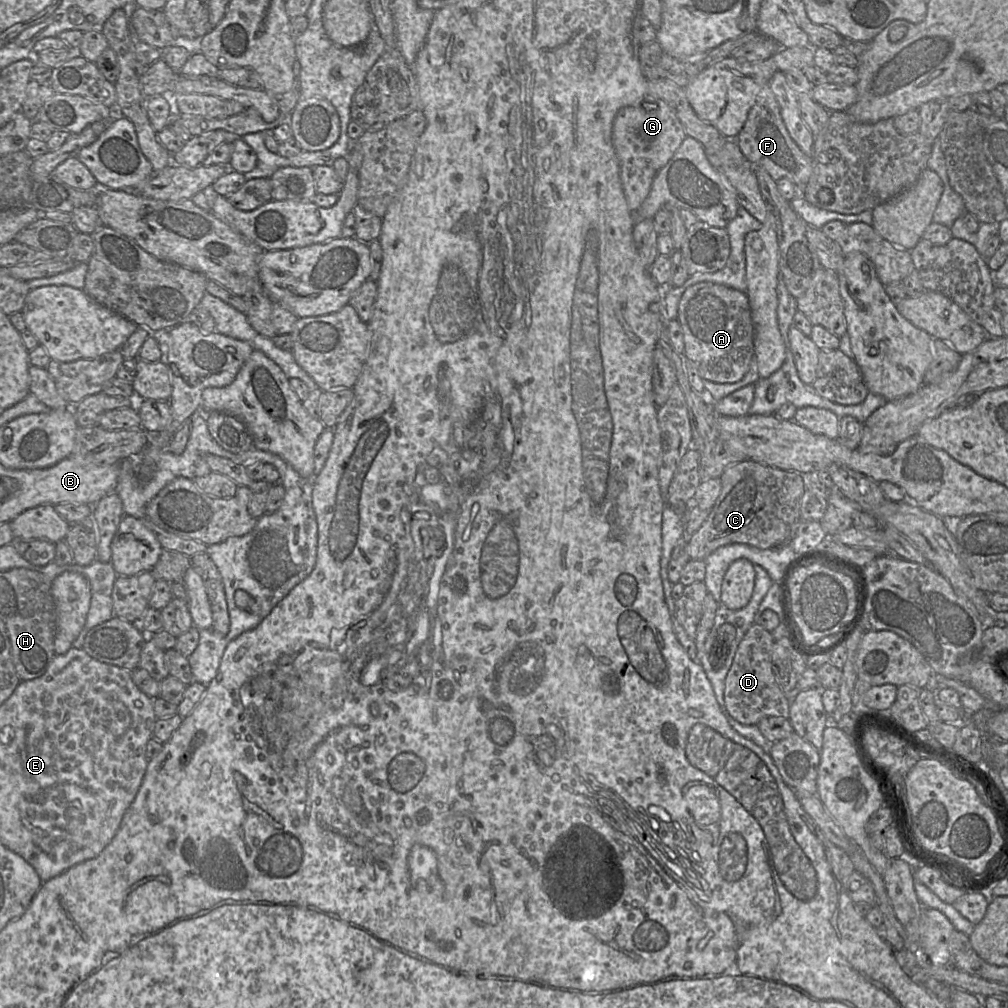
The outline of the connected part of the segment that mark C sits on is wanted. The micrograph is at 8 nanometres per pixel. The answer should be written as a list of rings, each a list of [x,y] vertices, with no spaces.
[[[746,459],[727,467],[719,479],[721,481],[721,491],[713,508],[711,509],[710,513],[708,514],[707,518],[705,519],[701,527],[694,534],[690,536],[686,536],[687,549],[688,549],[689,556],[691,557],[692,560],[704,561],[715,550],[729,544],[737,544],[737,543],[747,544],[759,549],[769,549],[769,548],[780,547],[782,545],[788,544],[788,542],[793,537],[796,531],[797,524],[801,520],[801,501],[806,491],[805,481],[801,474],[797,472],[781,470],[775,467],[771,467],[765,464],[761,464],[761,463]]]

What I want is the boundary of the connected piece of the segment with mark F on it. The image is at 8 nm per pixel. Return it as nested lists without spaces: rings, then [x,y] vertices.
[[[769,83],[760,90],[736,141],[741,152],[753,166],[765,170],[775,181],[790,181],[800,186],[806,186],[813,174],[812,159],[790,136],[782,119],[779,103]]]

